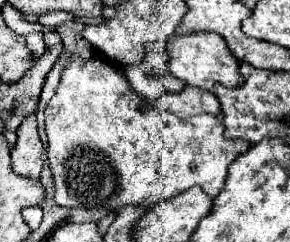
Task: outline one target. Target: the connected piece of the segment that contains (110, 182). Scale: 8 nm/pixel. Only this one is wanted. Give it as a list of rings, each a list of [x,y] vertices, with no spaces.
[[[71,58],[63,72],[55,96],[45,108],[45,132],[49,138],[49,168],[55,182],[55,202],[67,208],[101,206],[117,212],[125,204],[153,206],[177,196],[179,192],[201,186],[205,194],[215,198],[225,186],[225,168],[229,158],[237,158],[249,150],[247,140],[223,138],[223,122],[219,118],[199,114],[177,118],[143,100],[129,86],[125,74],[101,58]]]

